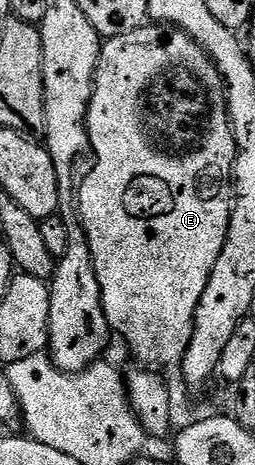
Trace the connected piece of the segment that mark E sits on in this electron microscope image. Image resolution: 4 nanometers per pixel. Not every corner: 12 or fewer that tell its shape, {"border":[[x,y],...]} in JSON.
{"border":[[107,38],[80,218],[109,330],[179,366],[232,218],[212,56]]}

